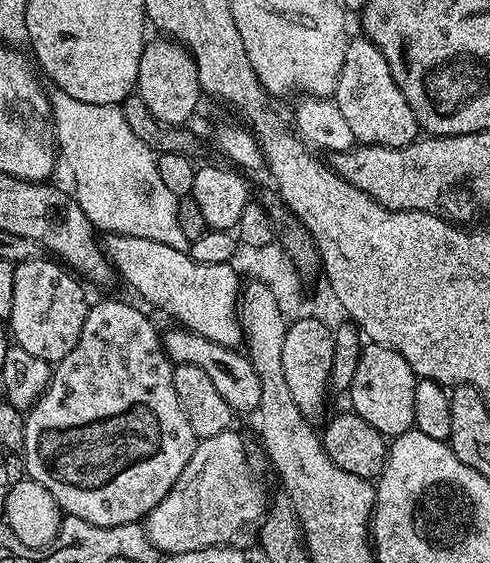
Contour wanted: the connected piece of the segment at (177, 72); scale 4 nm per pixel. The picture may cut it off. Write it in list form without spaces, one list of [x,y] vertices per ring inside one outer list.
[[[171,38],[149,39],[142,50],[142,58],[138,62],[138,78],[136,88],[142,102],[146,102],[146,110],[160,124],[184,126],[196,112],[202,101],[198,70],[194,58],[183,44]]]

